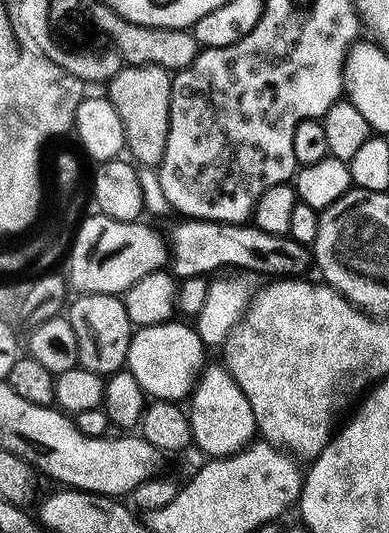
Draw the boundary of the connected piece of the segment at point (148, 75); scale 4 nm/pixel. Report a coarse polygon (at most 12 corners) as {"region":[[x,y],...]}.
{"region":[[125,65],[106,84],[127,154],[155,168],[173,72]]}

